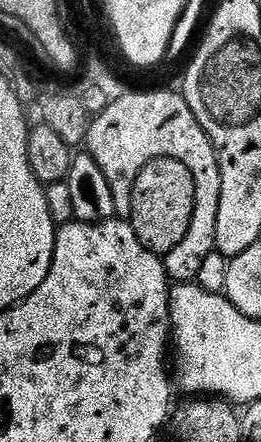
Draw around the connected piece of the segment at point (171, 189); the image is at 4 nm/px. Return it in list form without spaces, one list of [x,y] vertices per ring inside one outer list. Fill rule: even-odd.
[[[155,158],[141,169],[131,187],[129,222],[143,248],[167,257],[188,235],[195,205],[196,183],[189,169],[175,158]]]

